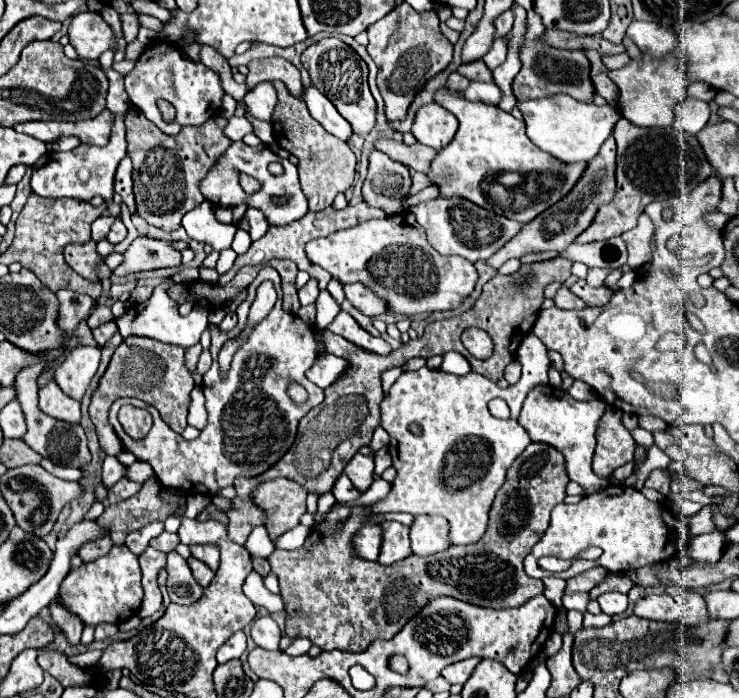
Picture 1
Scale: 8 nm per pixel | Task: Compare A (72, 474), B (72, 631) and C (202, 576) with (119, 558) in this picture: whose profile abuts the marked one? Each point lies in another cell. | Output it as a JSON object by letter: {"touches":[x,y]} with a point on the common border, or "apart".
{"A":"apart","B":{"touches":[71,612]},"C":"apart"}

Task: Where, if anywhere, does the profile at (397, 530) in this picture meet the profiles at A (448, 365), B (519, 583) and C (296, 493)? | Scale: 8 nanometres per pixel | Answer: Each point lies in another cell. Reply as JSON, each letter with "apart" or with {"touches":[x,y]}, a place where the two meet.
{"A":"apart","B":{"touches":[394,561]},"C":"apart"}

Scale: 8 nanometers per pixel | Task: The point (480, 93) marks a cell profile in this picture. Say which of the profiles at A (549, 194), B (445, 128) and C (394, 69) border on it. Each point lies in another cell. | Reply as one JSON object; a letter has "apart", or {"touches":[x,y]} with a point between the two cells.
{"A":{"touches":[475,100]},"B":"apart","C":"apart"}

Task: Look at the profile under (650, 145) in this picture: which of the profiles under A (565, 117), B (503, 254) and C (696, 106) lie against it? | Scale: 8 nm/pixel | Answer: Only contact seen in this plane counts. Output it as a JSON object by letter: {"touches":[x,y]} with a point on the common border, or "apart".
{"A":{"touches":[615,125]},"B":{"touches":[614,189]},"C":{"touches":[684,131]}}

